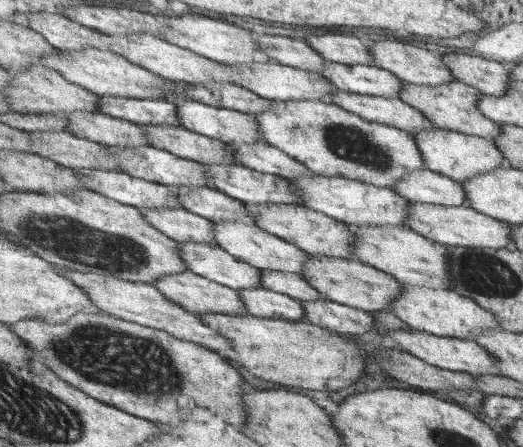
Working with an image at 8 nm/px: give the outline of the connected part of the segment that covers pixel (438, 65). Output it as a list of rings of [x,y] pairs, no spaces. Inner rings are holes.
[[[368,39],[370,41],[369,47],[376,59],[375,66],[392,71],[403,81],[435,86],[457,80],[443,56],[431,49],[399,41]]]

